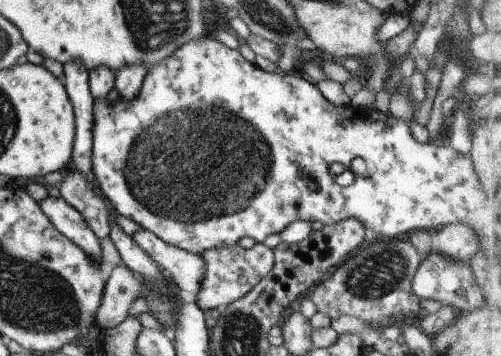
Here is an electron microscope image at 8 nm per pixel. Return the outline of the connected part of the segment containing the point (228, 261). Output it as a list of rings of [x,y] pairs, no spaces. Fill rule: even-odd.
[[[235,243],[203,250],[199,258],[203,260],[203,278],[199,284],[199,292],[195,294],[195,306],[202,311],[213,308],[220,310],[247,294],[247,291],[259,282],[259,278],[270,272],[273,266],[273,249],[263,243],[256,243],[247,249]]]

